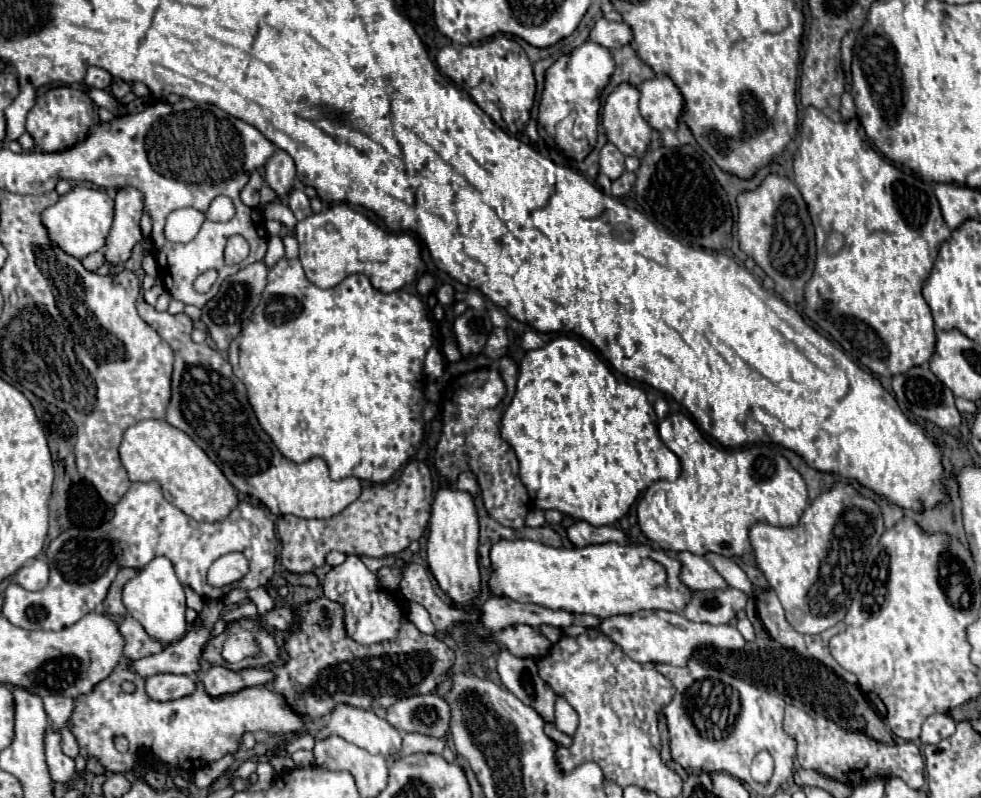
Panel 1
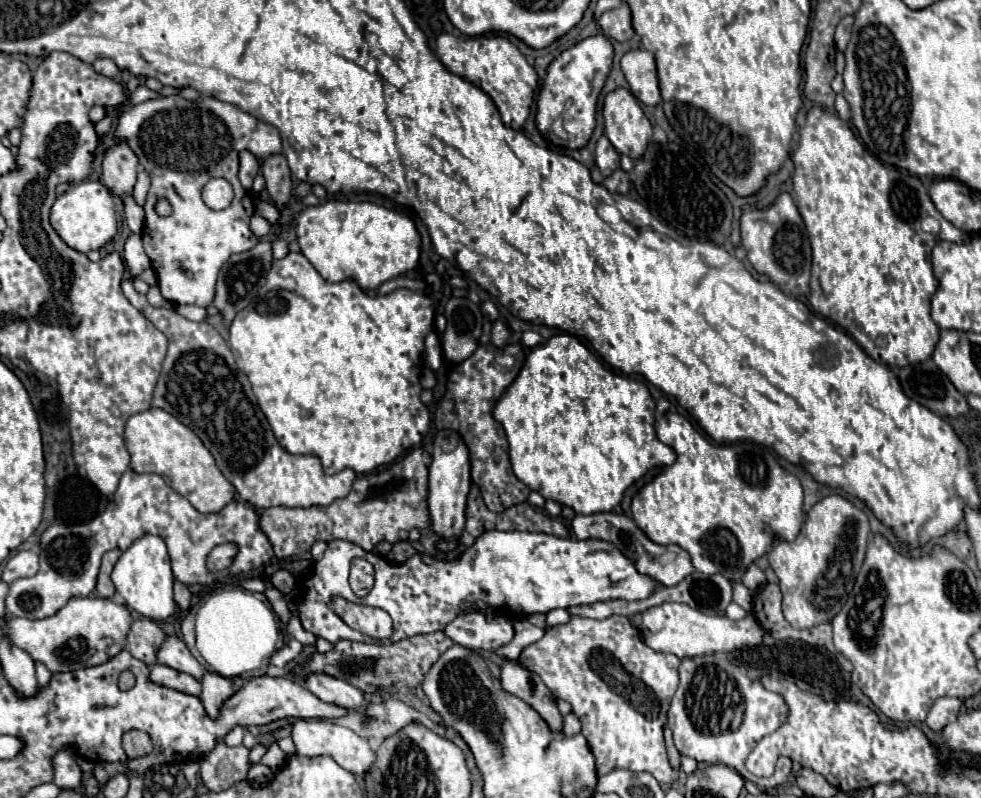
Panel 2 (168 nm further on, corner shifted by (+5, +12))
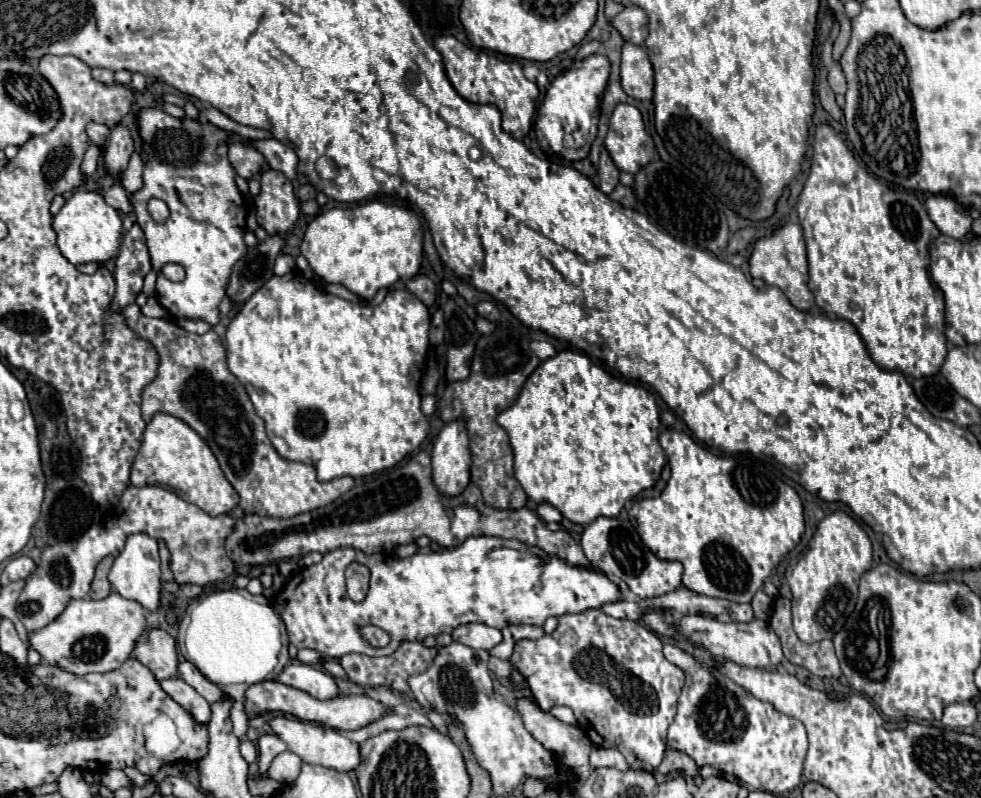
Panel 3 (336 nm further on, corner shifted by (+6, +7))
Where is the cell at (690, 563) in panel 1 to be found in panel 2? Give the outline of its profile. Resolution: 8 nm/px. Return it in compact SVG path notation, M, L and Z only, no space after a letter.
M600 512L600 514L590 514L590 516L576 516L572 520L572 530L578 540L606 540L610 542L618 552L628 556L636 570L644 576L650 576L662 586L676 586L680 580L684 580L688 574L694 572L692 562L688 552L684 552L680 546L660 546L648 540L648 536L634 524L632 518L624 514L614 514L614 512Z

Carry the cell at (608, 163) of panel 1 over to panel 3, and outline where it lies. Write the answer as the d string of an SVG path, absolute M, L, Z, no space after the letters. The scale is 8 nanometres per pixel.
M607 149L601 151L601 161L599 161L599 177L601 177L601 185L599 189L603 193L611 193L615 189L615 185L619 183L619 169L615 167L615 163L611 161Z

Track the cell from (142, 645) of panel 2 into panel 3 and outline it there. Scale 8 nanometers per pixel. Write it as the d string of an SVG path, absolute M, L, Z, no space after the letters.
M151 629L139 637L133 655L137 661L147 665L155 679L177 677L177 645L175 639L163 629Z

